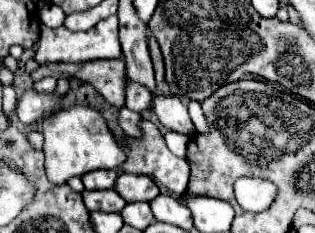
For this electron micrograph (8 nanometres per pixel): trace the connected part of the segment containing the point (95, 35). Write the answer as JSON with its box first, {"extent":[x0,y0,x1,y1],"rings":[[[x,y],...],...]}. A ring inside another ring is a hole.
{"extent":[34,16,120,64],"rings":[[[110,16],[106,20],[100,20],[94,28],[86,32],[72,32],[66,26],[48,28],[40,23],[40,46],[34,54],[34,60],[38,64],[46,62],[88,62],[88,60],[100,60],[100,58],[120,58],[120,42],[118,42],[118,18]]]}

